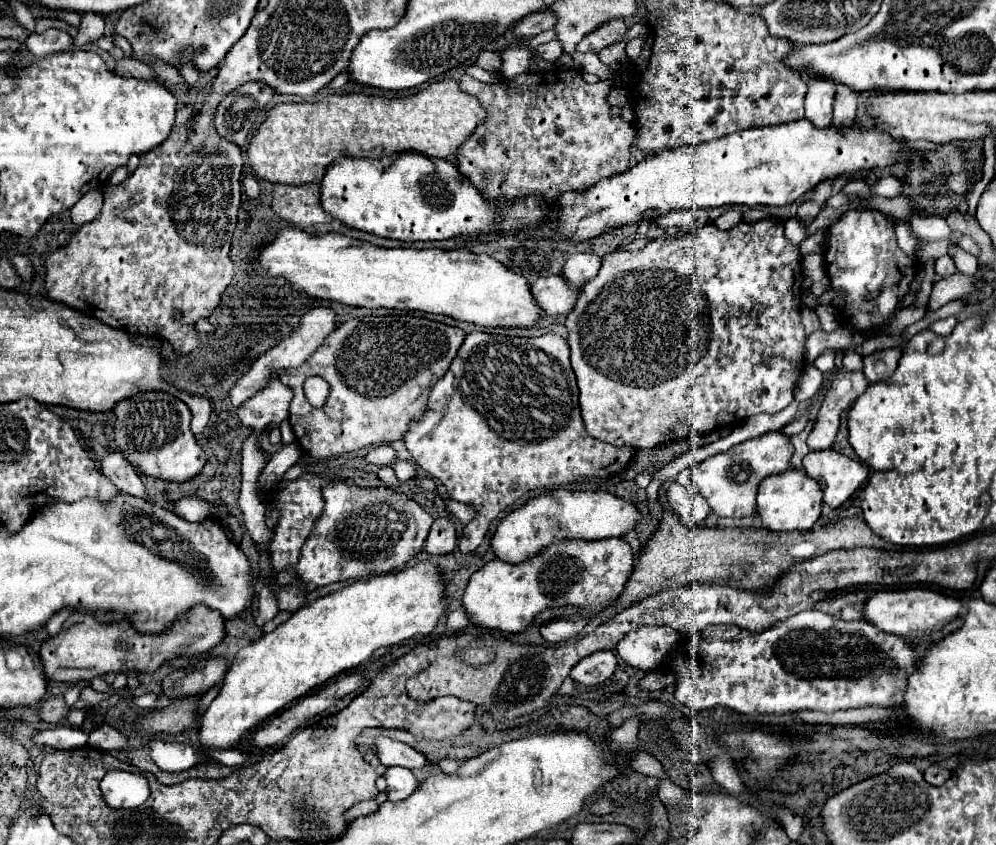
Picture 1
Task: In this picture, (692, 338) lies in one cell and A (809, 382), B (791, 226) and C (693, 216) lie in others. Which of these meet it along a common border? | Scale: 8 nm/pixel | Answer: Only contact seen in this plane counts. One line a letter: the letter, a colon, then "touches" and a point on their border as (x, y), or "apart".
A: touches (797, 382)
B: touches (784, 235)
C: touches (697, 228)

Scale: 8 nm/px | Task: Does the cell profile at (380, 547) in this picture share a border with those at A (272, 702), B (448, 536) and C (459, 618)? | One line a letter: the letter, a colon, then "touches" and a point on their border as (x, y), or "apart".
A: touches (372, 576)
B: touches (427, 534)
C: apart

